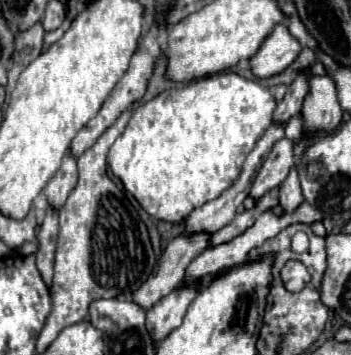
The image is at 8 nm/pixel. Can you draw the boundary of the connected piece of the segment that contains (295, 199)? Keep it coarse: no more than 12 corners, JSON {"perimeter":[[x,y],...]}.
{"perimeter":[[297,170],[279,186],[279,206],[287,214],[303,202]]}

